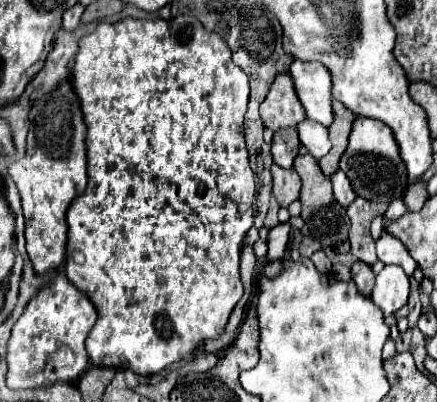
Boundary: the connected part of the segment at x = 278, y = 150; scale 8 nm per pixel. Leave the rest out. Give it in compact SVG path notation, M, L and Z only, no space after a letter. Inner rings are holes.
M286 129L274 133L272 141L272 159L276 165L282 165L282 169L292 169L294 157L298 155L298 131L296 129Z

